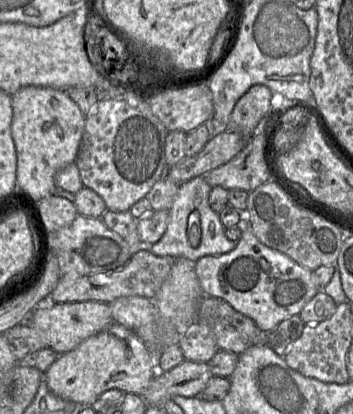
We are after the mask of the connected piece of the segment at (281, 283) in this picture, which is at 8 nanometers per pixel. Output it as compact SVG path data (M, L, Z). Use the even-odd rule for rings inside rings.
M245 214L237 227L242 231L242 238L236 248L226 254L202 257L196 262L195 272L204 295L224 299L235 310L251 318L260 330L270 333L282 321L298 315L323 288L317 284L313 271L261 243Z

